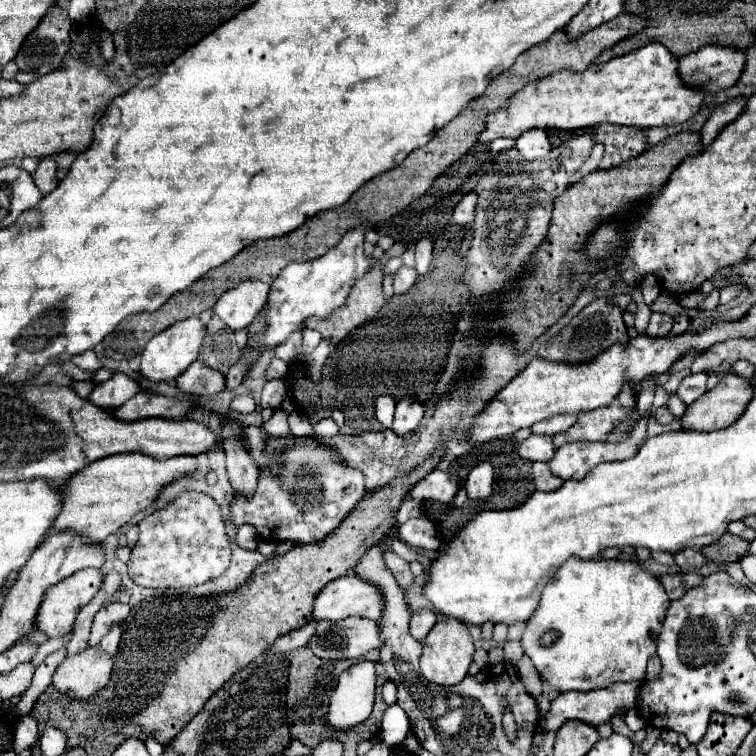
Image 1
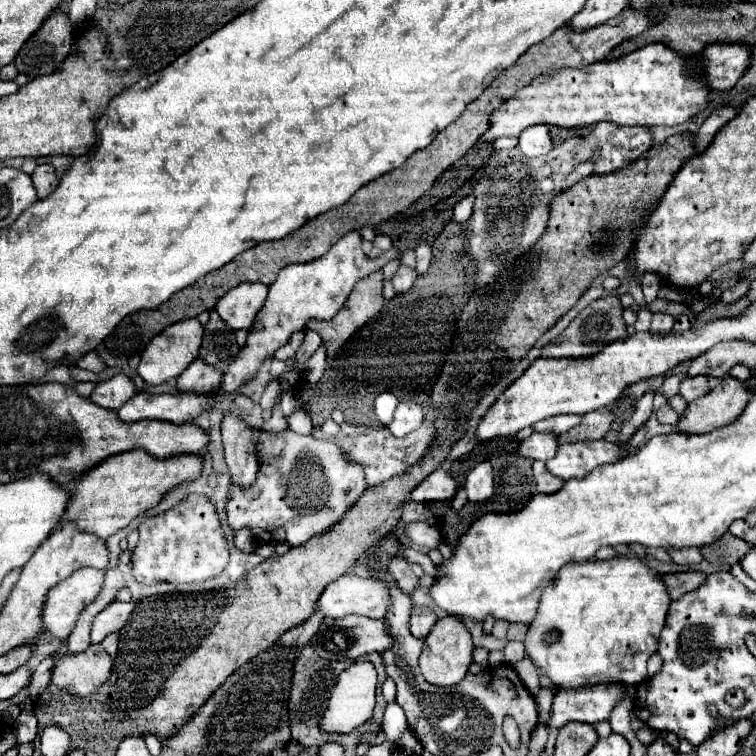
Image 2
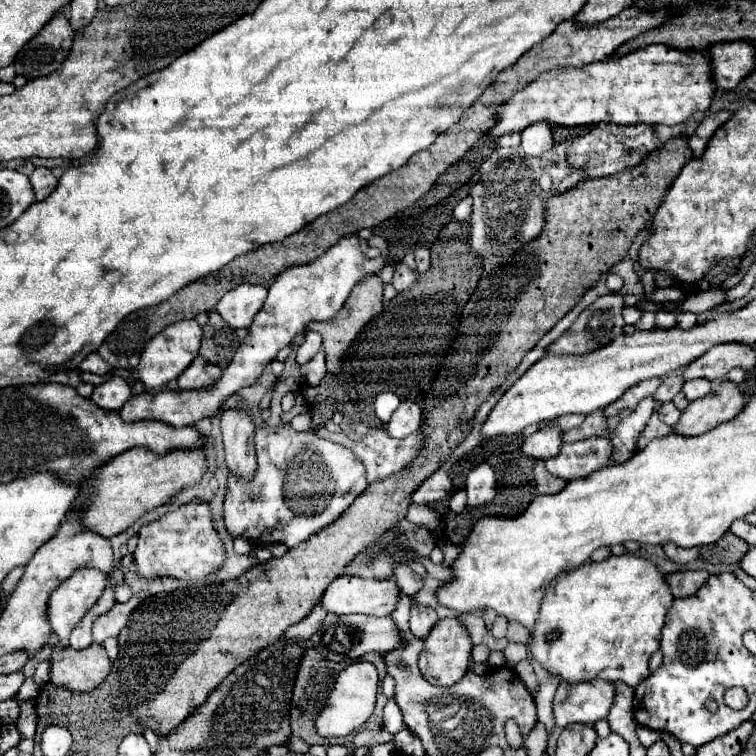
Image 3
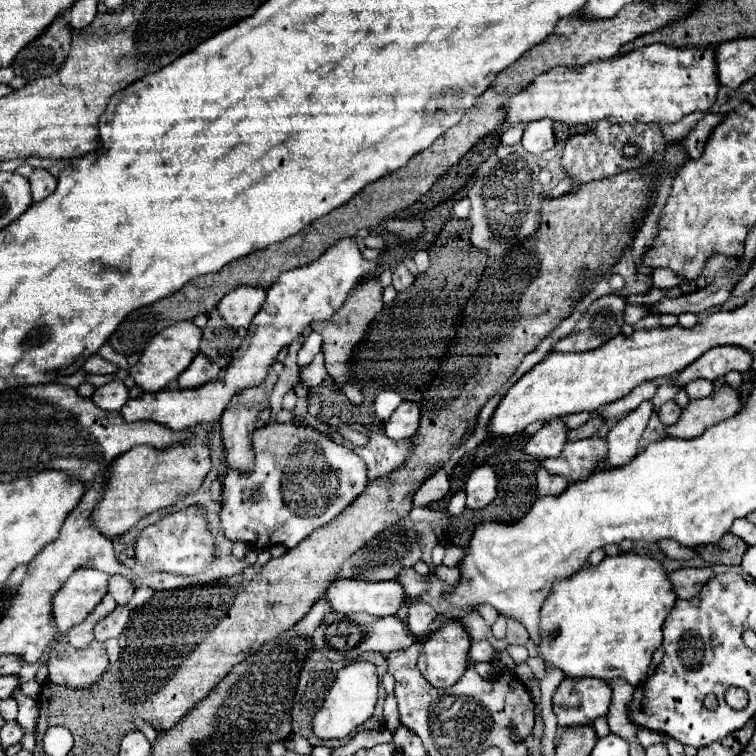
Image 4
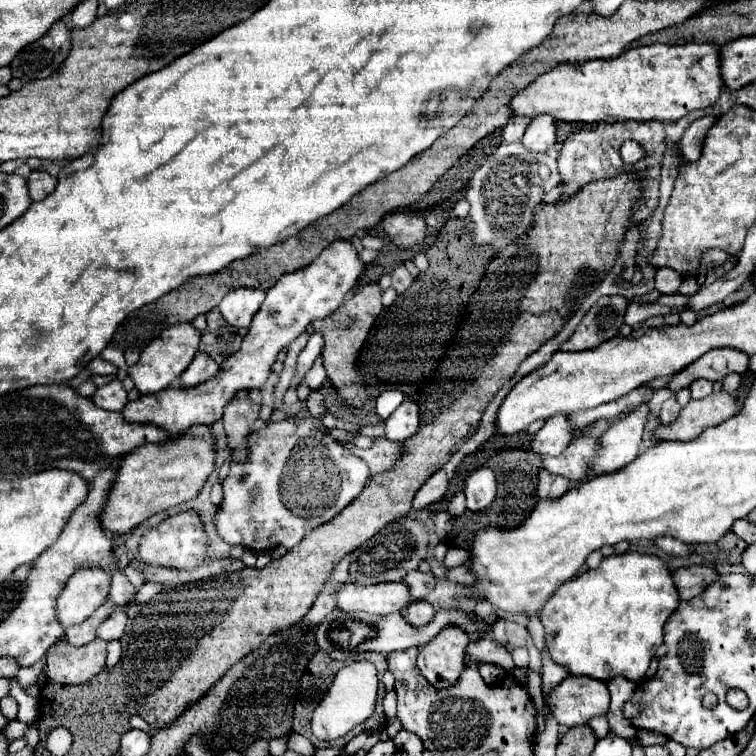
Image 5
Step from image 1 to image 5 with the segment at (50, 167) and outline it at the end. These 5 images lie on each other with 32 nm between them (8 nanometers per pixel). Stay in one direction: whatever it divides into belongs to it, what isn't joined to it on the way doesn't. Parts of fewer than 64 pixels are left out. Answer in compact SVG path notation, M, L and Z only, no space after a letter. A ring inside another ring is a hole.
M34 170L30 176L28 176L28 188L30 188L30 198L34 202L40 202L44 200L48 194L54 192L58 180L42 170Z

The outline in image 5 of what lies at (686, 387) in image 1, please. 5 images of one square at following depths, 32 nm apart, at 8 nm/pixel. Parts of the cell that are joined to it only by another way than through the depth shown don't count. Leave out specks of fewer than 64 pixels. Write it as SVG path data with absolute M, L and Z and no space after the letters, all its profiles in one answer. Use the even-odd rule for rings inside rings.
M696 380L688 386L688 390L690 390L692 398L706 398L708 394L712 394L714 384L710 380Z

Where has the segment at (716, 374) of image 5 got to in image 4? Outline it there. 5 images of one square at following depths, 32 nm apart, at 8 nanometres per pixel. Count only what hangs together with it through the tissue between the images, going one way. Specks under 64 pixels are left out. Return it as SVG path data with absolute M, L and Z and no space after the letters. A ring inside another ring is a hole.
M716 346L708 350L708 354L702 354L688 370L682 370L678 374L678 384L684 386L692 380L706 378L706 380L720 380L730 370L746 372L752 368L754 354L748 350L740 350L740 346Z

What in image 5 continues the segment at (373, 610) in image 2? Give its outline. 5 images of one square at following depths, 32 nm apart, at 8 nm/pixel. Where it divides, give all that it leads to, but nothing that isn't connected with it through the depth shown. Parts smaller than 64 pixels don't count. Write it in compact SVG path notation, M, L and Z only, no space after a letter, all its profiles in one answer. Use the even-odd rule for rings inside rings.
M384 582L384 584L340 584L334 592L338 610L364 610L370 614L394 614L406 608L412 602L408 588L402 582Z

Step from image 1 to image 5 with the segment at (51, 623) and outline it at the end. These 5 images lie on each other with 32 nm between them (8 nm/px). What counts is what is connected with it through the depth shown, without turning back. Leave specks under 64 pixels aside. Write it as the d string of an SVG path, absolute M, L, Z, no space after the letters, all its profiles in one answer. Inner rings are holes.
M98 568L76 570L64 590L56 598L56 614L60 626L66 630L82 624L100 604L106 602L110 592L110 574Z

